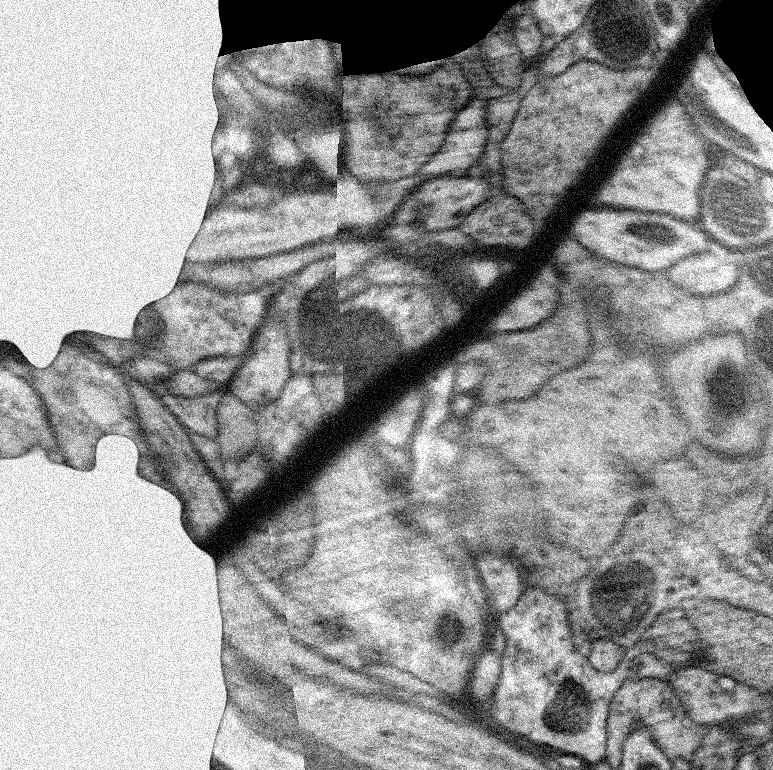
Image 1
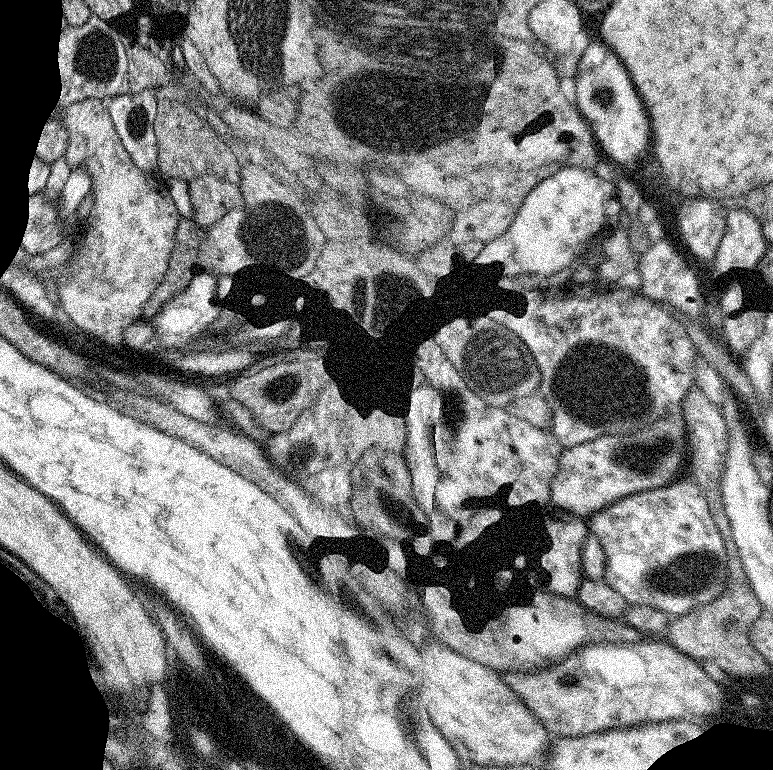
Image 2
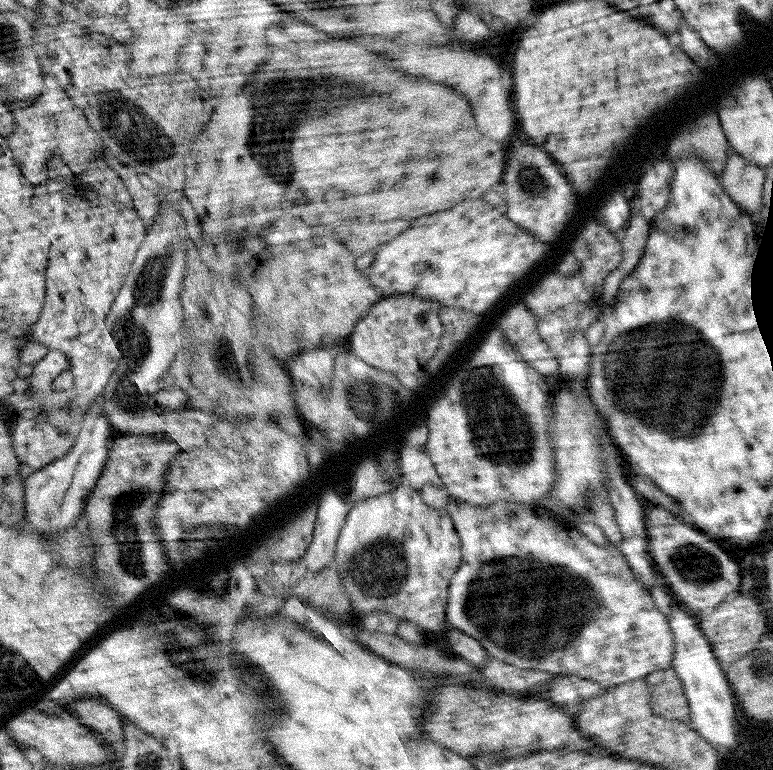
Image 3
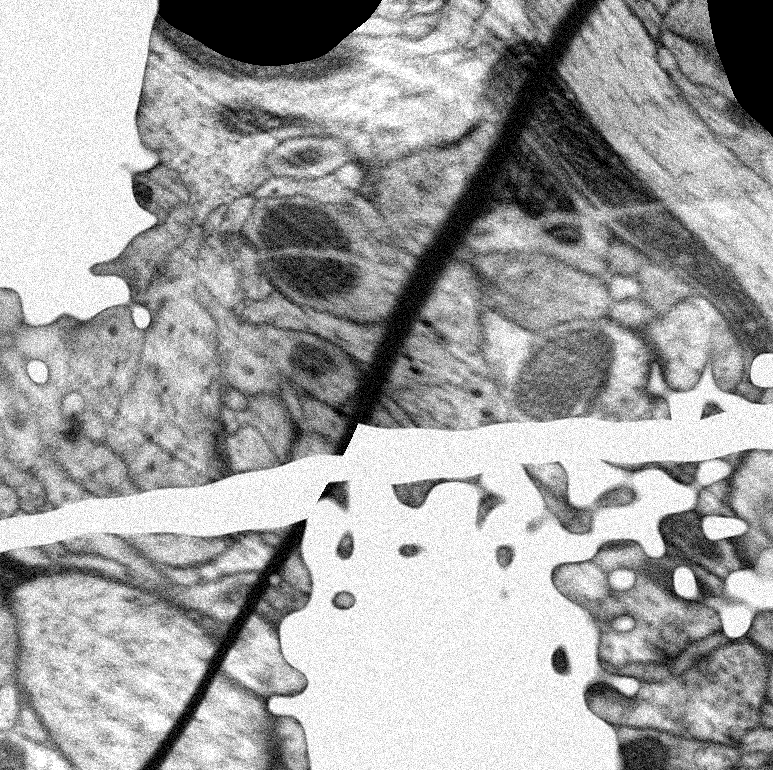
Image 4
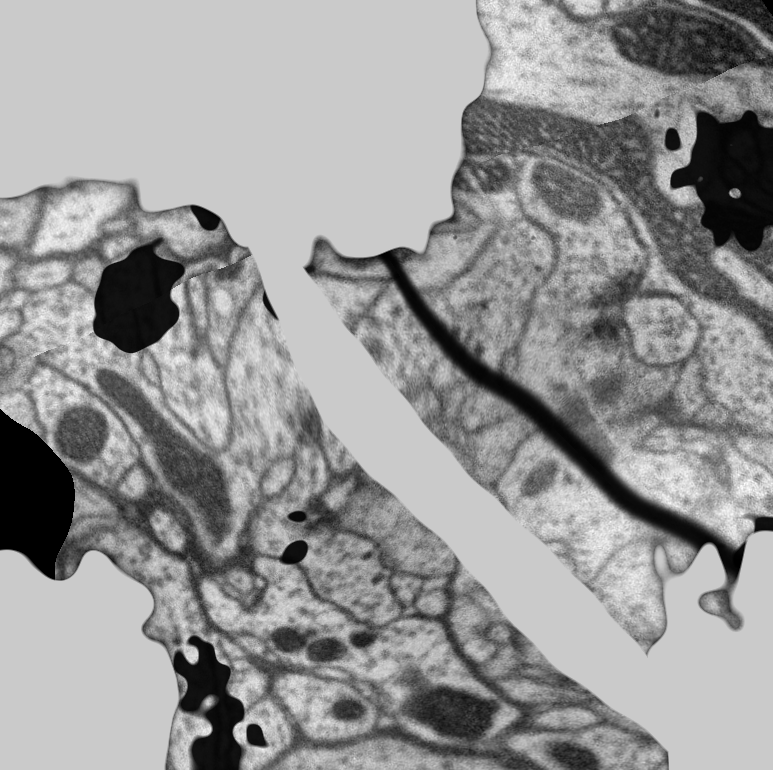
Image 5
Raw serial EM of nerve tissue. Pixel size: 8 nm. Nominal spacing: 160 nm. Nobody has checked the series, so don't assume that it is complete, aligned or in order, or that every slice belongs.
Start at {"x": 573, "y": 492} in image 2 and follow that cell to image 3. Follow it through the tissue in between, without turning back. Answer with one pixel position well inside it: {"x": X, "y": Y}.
{"x": 484, "y": 407}

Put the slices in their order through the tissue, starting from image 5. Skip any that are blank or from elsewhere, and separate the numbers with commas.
5, 4, 3, 2, 1

